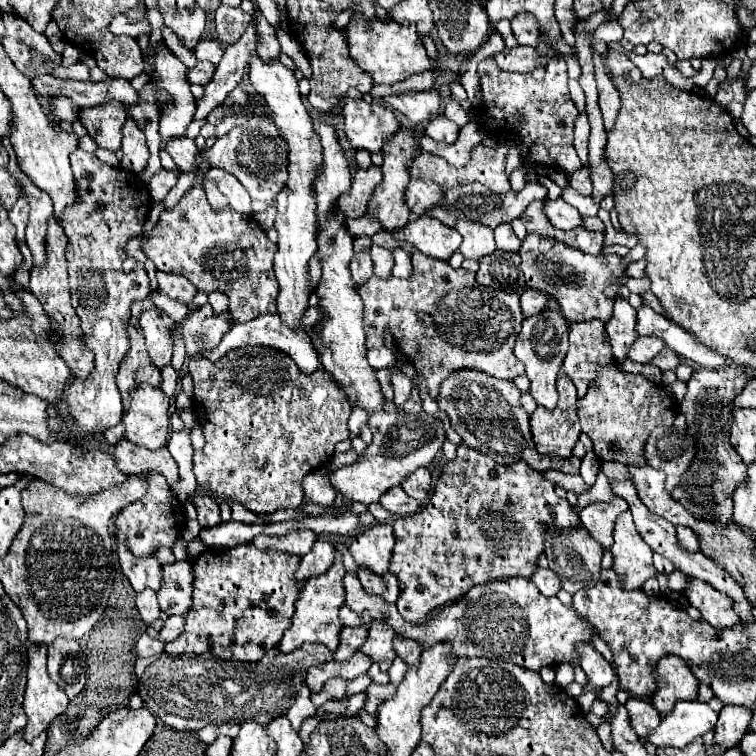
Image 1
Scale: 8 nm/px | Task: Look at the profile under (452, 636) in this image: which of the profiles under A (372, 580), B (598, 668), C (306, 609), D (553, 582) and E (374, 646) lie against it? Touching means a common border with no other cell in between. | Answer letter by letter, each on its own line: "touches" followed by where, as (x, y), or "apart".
A: touches (373, 594)
B: touches (576, 648)
C: touches (344, 588)
D: touches (539, 590)
E: touches (387, 624)

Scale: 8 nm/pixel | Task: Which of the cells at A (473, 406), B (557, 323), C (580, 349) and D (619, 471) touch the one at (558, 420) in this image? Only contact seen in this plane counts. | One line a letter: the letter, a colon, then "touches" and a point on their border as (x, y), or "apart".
A: touches (535, 445)
B: touches (557, 394)
C: touches (571, 382)
D: apart

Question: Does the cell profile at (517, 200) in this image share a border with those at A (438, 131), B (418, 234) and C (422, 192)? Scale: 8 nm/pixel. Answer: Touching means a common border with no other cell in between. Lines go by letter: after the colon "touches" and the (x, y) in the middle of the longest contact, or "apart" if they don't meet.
A: apart
B: touches (439, 221)
C: touches (439, 203)

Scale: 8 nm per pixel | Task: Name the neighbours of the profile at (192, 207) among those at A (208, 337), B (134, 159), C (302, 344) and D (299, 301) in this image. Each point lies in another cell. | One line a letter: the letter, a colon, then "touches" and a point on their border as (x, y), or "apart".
A: touches (230, 317)
B: apart
C: touches (255, 317)
D: touches (275, 277)

